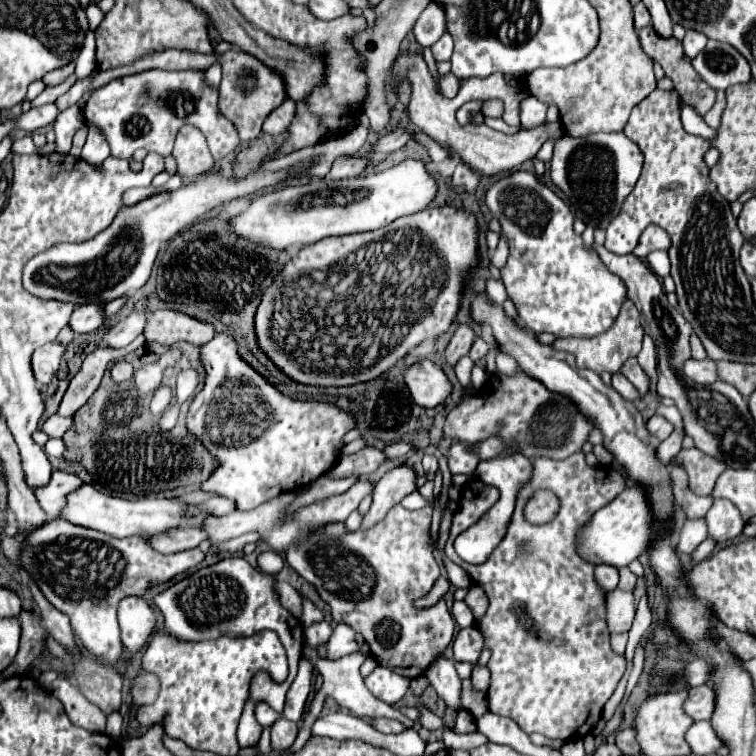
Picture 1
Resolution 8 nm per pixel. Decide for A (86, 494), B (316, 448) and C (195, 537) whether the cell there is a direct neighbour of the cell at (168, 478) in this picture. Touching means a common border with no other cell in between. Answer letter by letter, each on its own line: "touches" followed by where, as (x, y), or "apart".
A: touches (127, 492)
B: touches (201, 444)
C: apart

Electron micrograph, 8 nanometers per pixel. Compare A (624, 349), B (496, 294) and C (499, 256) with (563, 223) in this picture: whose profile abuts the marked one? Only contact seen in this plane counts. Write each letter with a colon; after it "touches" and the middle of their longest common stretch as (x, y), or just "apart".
A: touches (596, 334)
B: touches (504, 287)
C: touches (508, 248)

